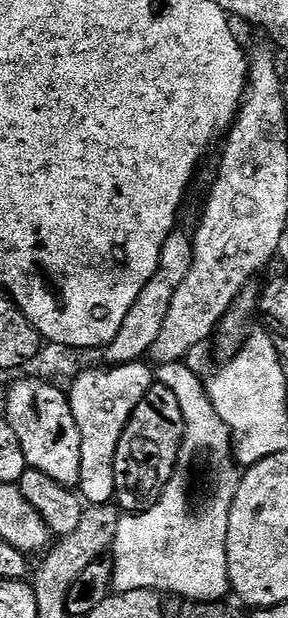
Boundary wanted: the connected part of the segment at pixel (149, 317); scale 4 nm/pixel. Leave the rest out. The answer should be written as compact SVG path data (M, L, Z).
M174 230L166 238L162 246L160 264L156 267L156 273L142 286L142 294L138 294L138 302L130 306L130 314L126 314L126 322L122 322L122 330L114 334L114 338L103 349L109 365L134 364L141 358L147 357L152 351L152 344L158 340L158 334L162 331L162 322L166 322L166 314L170 314L170 302L174 302L174 290L182 286L182 278L192 269L192 245L193 237L181 230Z

